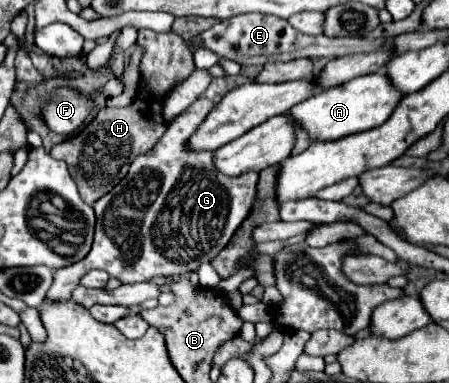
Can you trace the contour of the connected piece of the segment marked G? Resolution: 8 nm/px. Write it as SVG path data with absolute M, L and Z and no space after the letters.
M208 98L194 100L180 116L168 122L168 128L160 142L148 152L138 156L126 174L126 178L116 184L106 196L94 202L96 212L96 234L90 254L66 268L54 270L54 282L46 294L48 302L66 302L72 294L72 288L78 286L80 278L88 270L106 270L110 276L120 278L124 284L146 282L154 276L180 276L196 270L202 262L210 262L234 236L240 222L248 218L254 200L256 200L256 182L258 174L240 174L236 178L228 178L220 174L212 162L212 150L190 150L188 140L198 130L200 122L216 108L216 104Z

